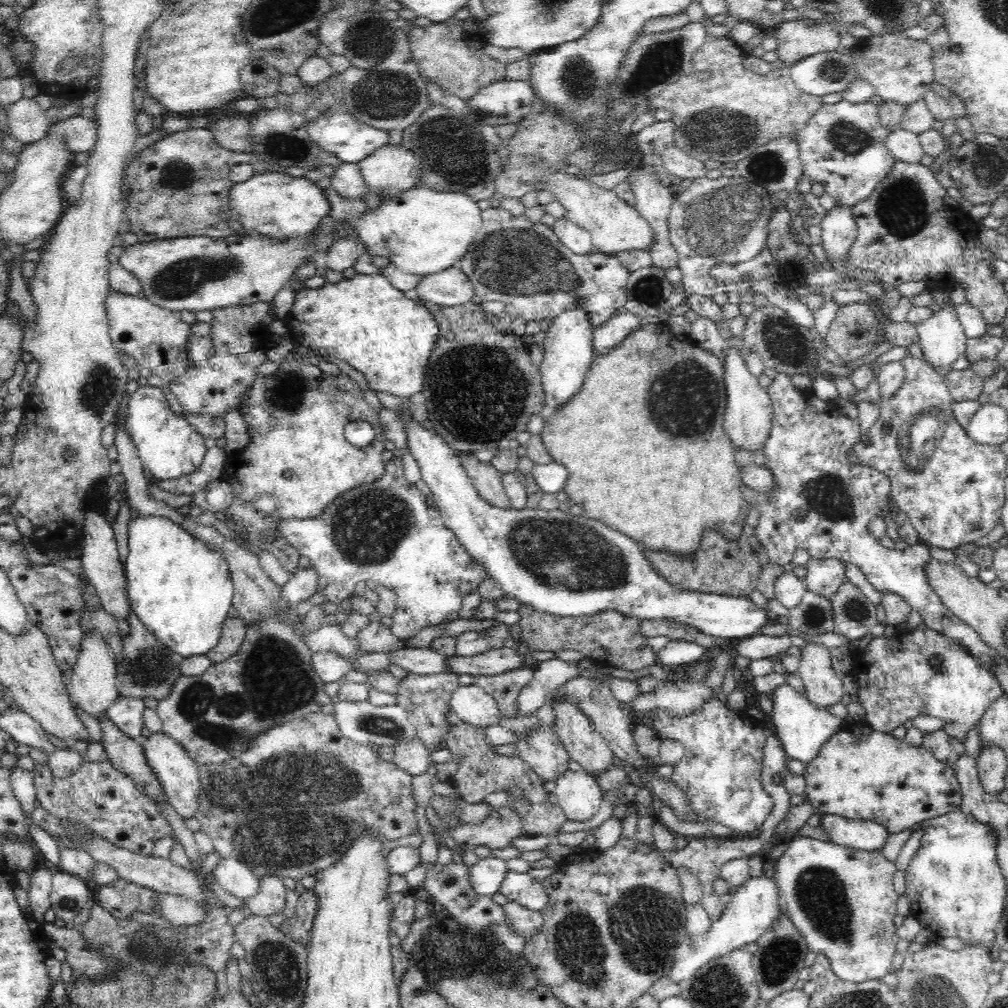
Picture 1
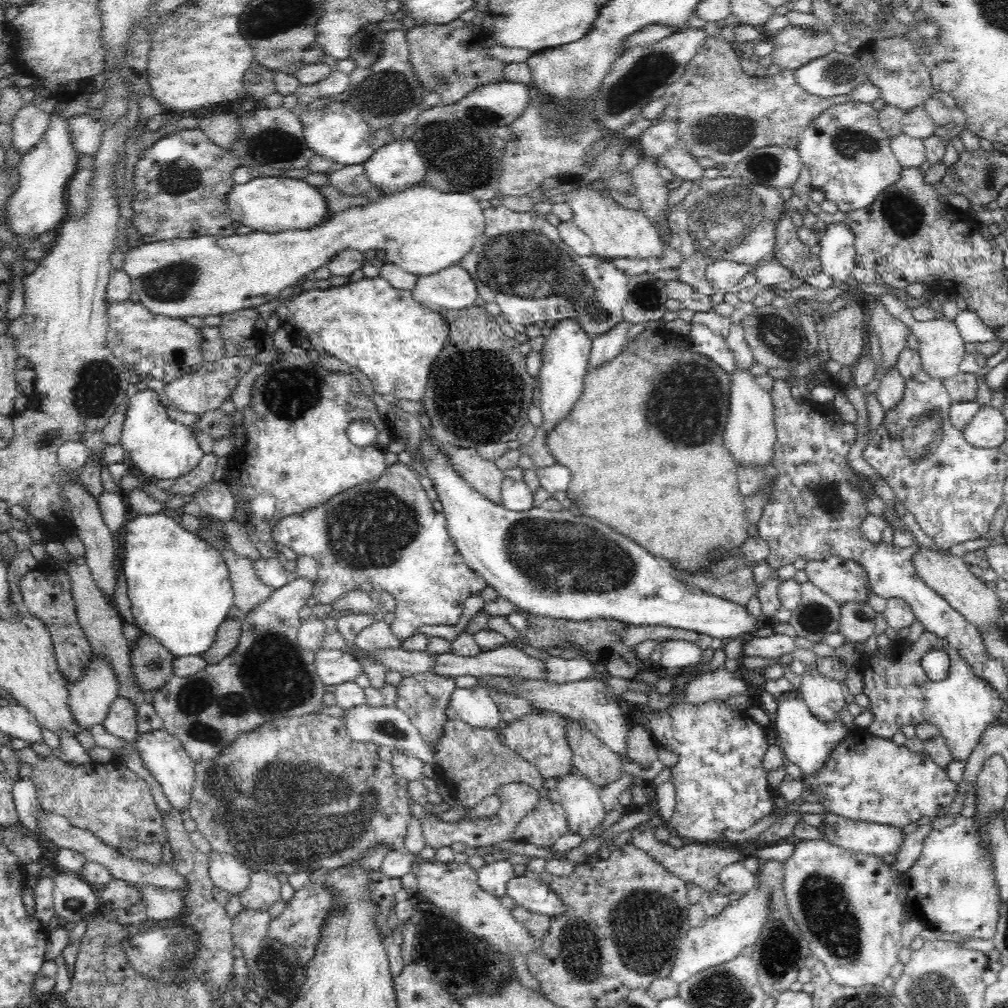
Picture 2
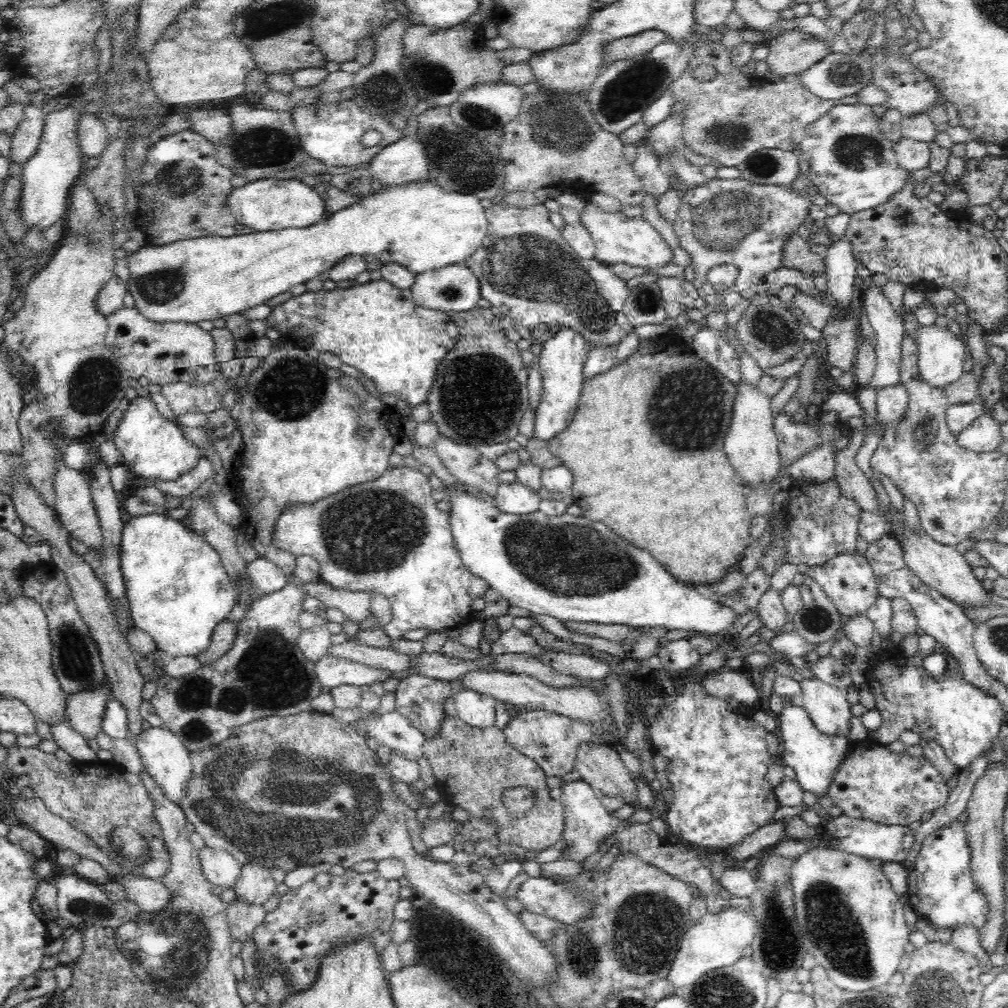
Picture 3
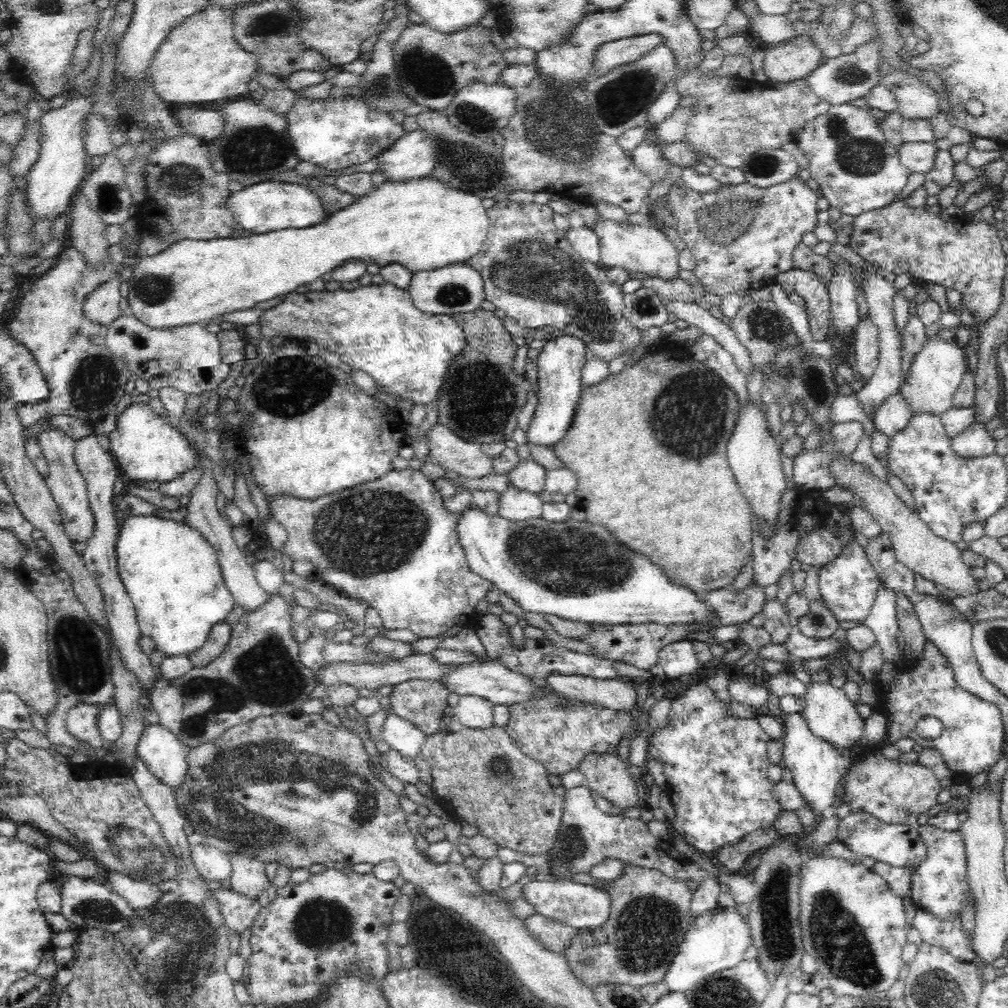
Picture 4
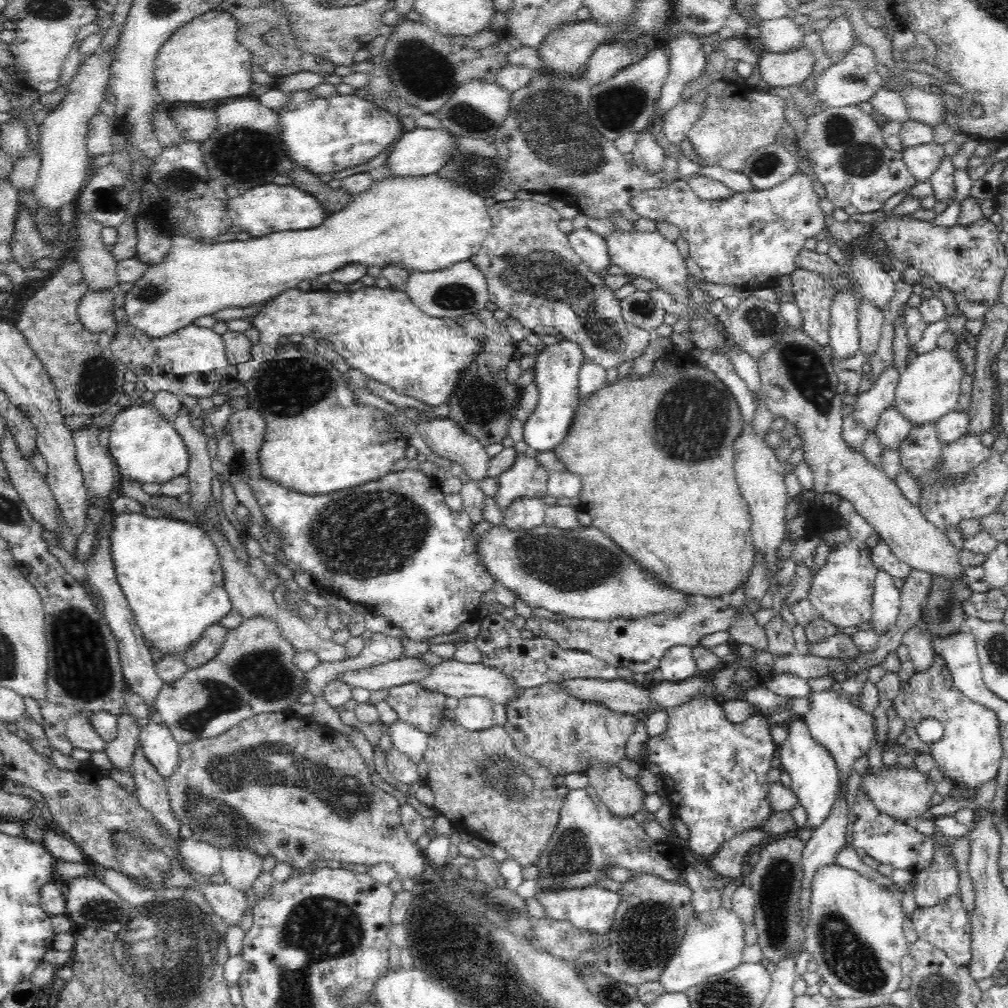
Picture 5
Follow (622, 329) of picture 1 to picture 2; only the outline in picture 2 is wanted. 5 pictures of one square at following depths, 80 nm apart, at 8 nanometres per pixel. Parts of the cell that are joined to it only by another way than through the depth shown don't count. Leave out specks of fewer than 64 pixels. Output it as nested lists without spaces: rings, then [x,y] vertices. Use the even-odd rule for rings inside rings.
[[[624,318],[610,331],[595,336],[591,344],[588,370],[610,364],[616,358],[626,343],[628,328],[631,325],[628,319]]]

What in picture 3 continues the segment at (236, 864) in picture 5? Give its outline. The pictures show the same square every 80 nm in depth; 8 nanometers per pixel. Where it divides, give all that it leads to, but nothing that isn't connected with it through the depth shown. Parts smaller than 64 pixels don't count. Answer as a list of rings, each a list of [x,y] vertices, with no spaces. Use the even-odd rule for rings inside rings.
[[[242,864],[240,878],[234,886],[235,894],[248,904],[264,904],[276,892],[276,881],[270,875],[270,869],[259,864]]]

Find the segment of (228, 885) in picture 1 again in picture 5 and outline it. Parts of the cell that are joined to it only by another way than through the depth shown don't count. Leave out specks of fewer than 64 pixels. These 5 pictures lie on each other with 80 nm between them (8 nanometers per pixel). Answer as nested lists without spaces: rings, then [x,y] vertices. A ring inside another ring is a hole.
[[[190,838],[183,839],[178,846],[175,852],[181,854],[185,863],[194,871],[207,877],[222,872],[222,855],[209,843],[195,842]]]

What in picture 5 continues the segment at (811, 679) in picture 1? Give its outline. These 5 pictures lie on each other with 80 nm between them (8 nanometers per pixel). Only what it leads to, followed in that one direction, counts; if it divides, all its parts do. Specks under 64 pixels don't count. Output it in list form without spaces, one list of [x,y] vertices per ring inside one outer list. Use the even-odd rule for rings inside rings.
[[[820,690],[820,692],[811,692],[809,696],[810,710],[802,716],[802,719],[806,723],[812,738],[816,740],[822,747],[826,747],[828,754],[832,755],[832,758],[836,759],[837,770],[840,771],[840,778],[844,782],[844,778],[850,774],[852,770],[852,764],[856,758],[860,758],[862,754],[868,752],[873,734],[876,733],[875,717],[866,713],[862,708],[852,706],[851,702],[844,697],[844,694],[838,690]]]

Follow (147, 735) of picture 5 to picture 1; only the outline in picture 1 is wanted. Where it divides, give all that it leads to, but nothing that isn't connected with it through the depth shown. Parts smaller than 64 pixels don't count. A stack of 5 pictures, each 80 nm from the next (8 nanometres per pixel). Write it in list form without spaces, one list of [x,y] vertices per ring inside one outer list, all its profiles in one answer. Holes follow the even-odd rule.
[[[152,732],[141,742],[145,762],[156,778],[160,779],[160,786],[180,816],[192,818],[197,810],[197,795],[201,788],[198,764],[171,736],[164,732]]]

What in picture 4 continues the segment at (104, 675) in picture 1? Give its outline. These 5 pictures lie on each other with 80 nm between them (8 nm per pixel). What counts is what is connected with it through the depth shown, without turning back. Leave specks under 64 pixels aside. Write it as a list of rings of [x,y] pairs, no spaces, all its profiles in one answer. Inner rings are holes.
[[[76,704],[66,715],[66,726],[70,734],[94,750],[103,746],[103,738],[97,726],[101,708],[90,704]]]

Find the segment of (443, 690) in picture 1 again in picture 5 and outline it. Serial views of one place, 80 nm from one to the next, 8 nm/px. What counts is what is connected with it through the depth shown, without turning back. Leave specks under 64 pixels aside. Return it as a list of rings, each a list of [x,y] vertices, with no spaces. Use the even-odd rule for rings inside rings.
[[[409,682],[389,689],[388,705],[401,721],[413,724],[431,735],[438,730],[446,710],[447,697],[423,688],[420,683]]]

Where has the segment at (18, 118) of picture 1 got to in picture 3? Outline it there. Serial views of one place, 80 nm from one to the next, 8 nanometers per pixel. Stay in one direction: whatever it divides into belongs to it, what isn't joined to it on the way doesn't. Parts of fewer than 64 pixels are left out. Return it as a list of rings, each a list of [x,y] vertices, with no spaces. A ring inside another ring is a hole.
[[[32,104],[25,106],[22,122],[21,124],[18,124],[18,128],[16,128],[16,132],[14,132],[14,136],[11,138],[12,162],[21,165],[22,169],[24,168],[24,164],[26,164],[26,162],[28,162],[28,160],[30,160],[30,158],[36,154],[36,150],[38,150],[42,133],[44,131],[46,116],[47,115],[44,114],[40,108],[36,108],[36,106],[32,106]]]

